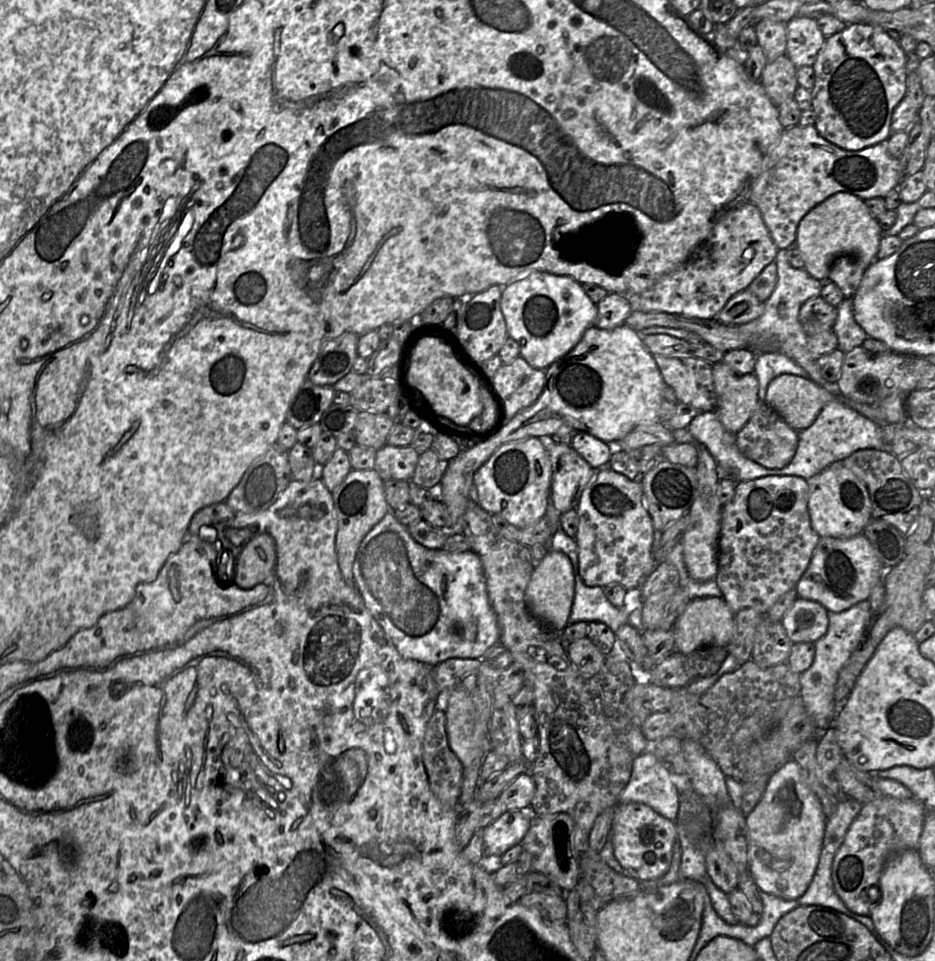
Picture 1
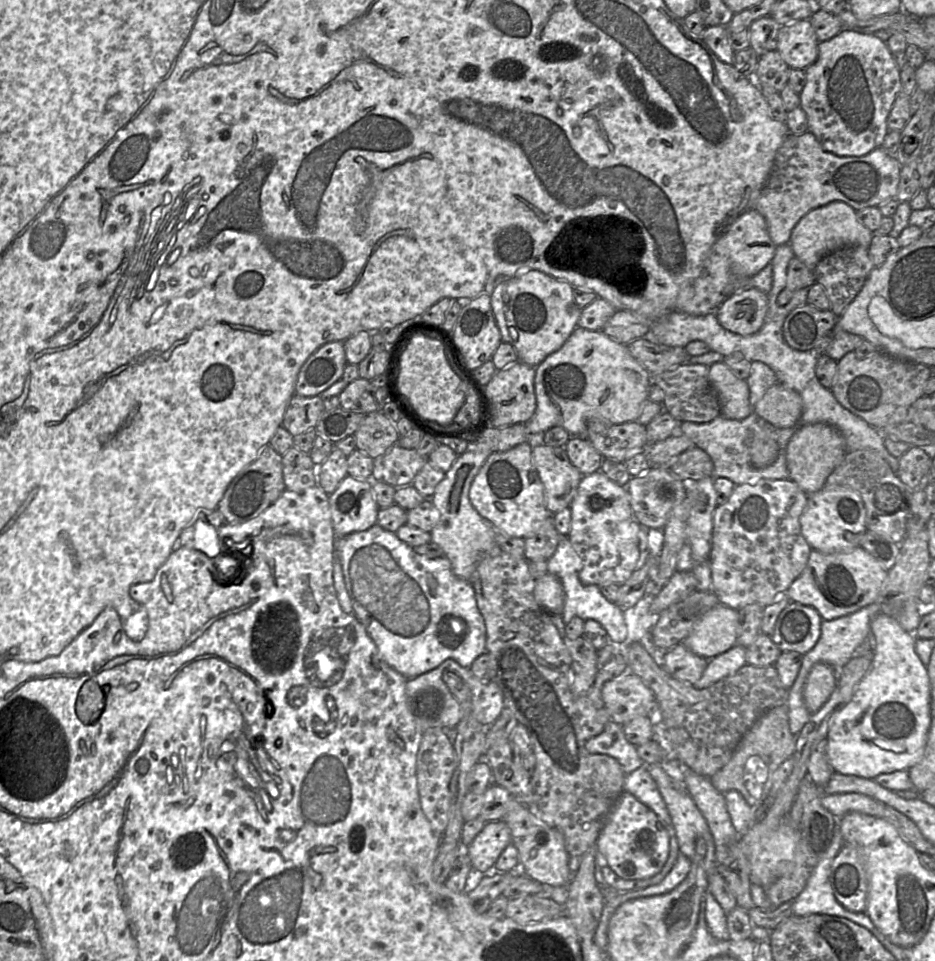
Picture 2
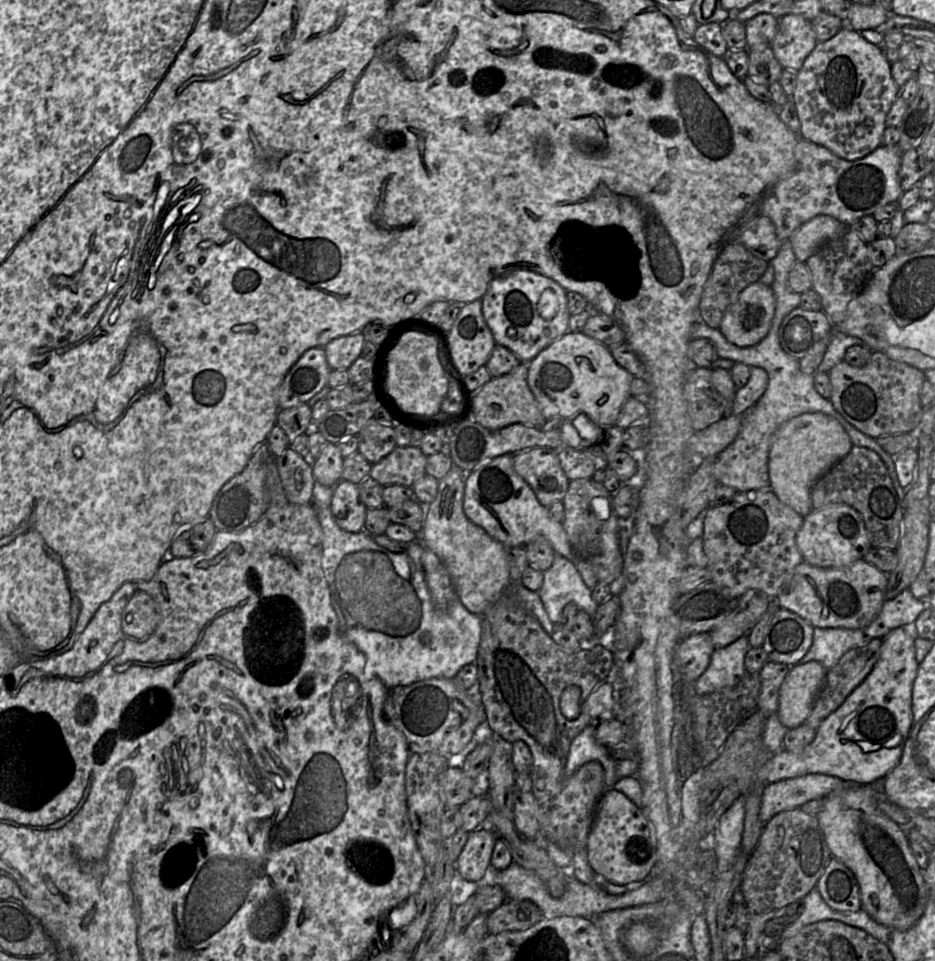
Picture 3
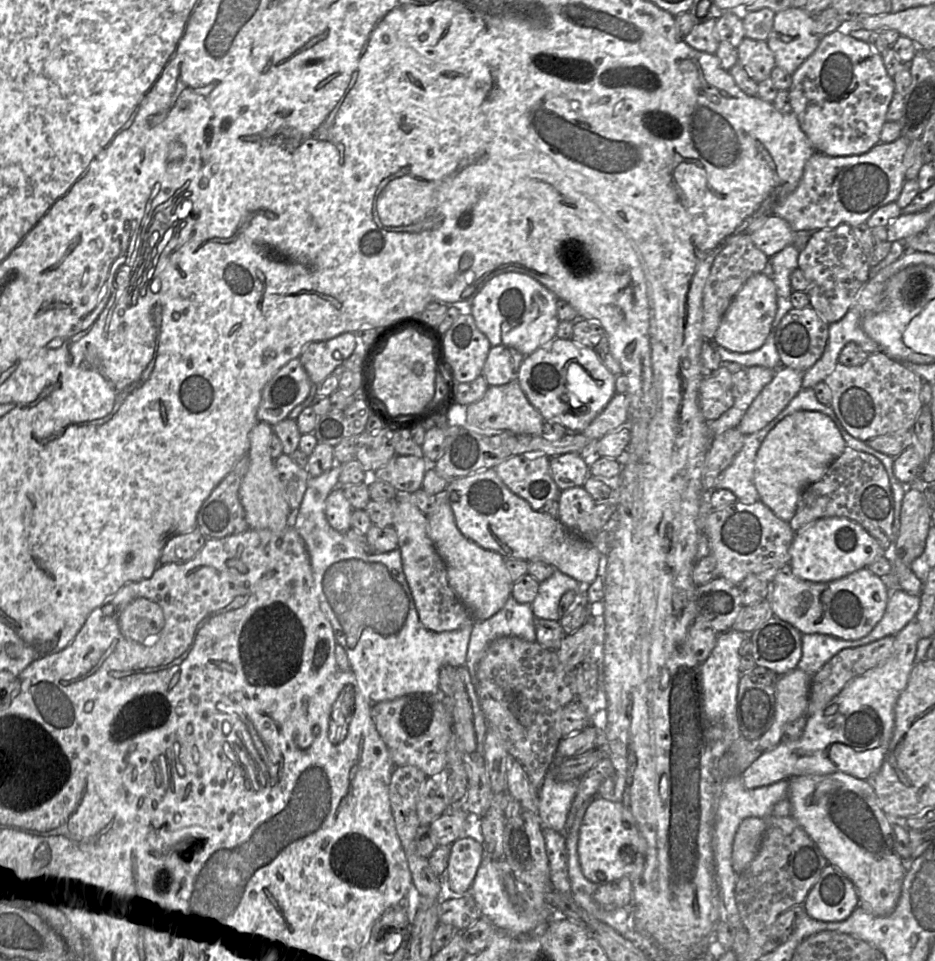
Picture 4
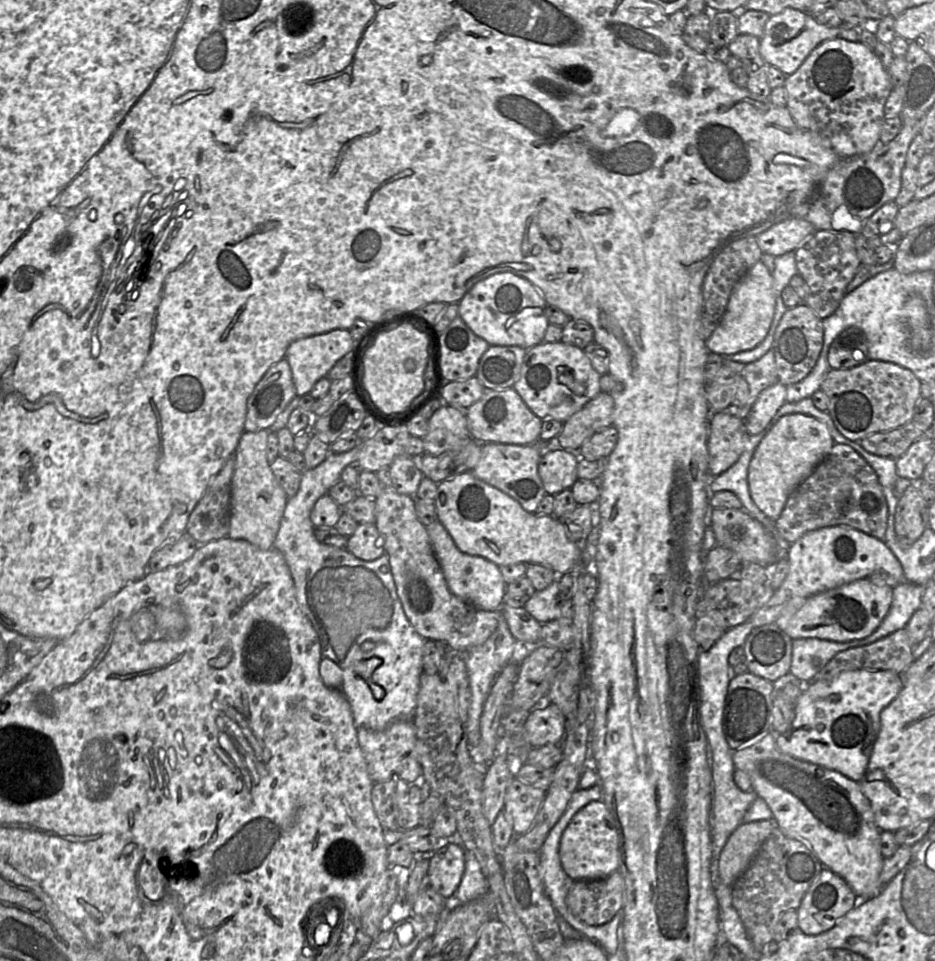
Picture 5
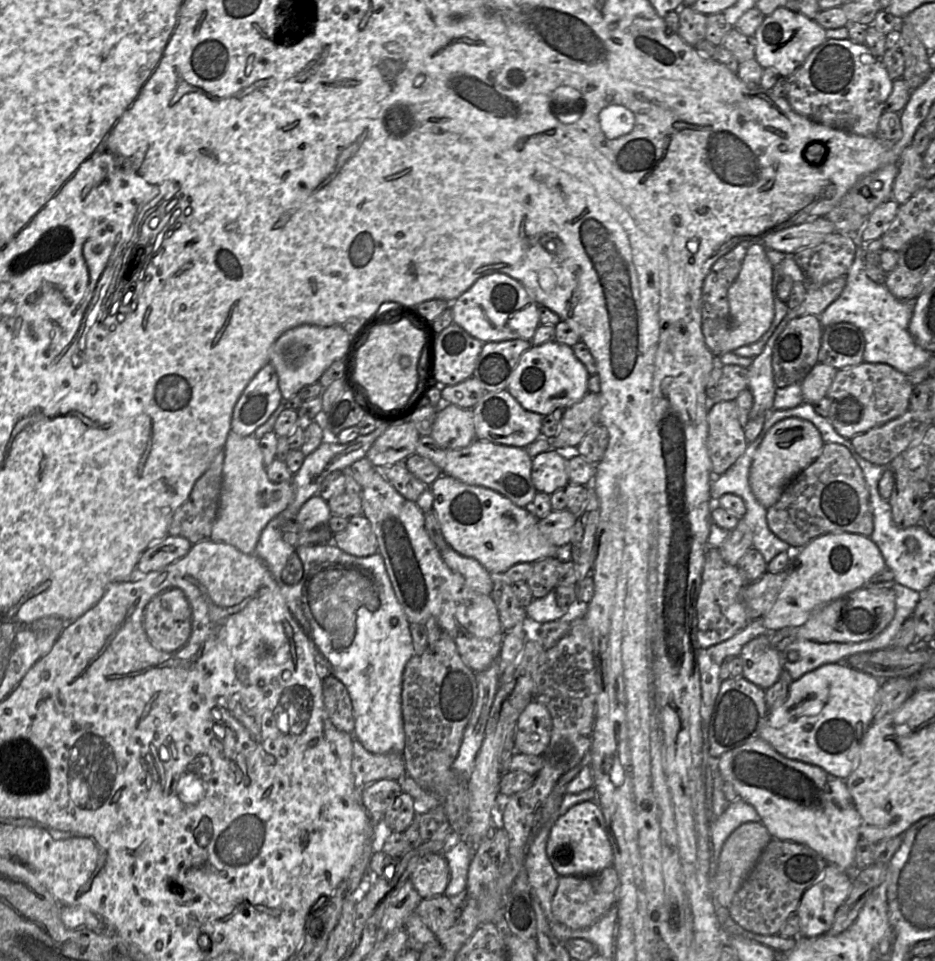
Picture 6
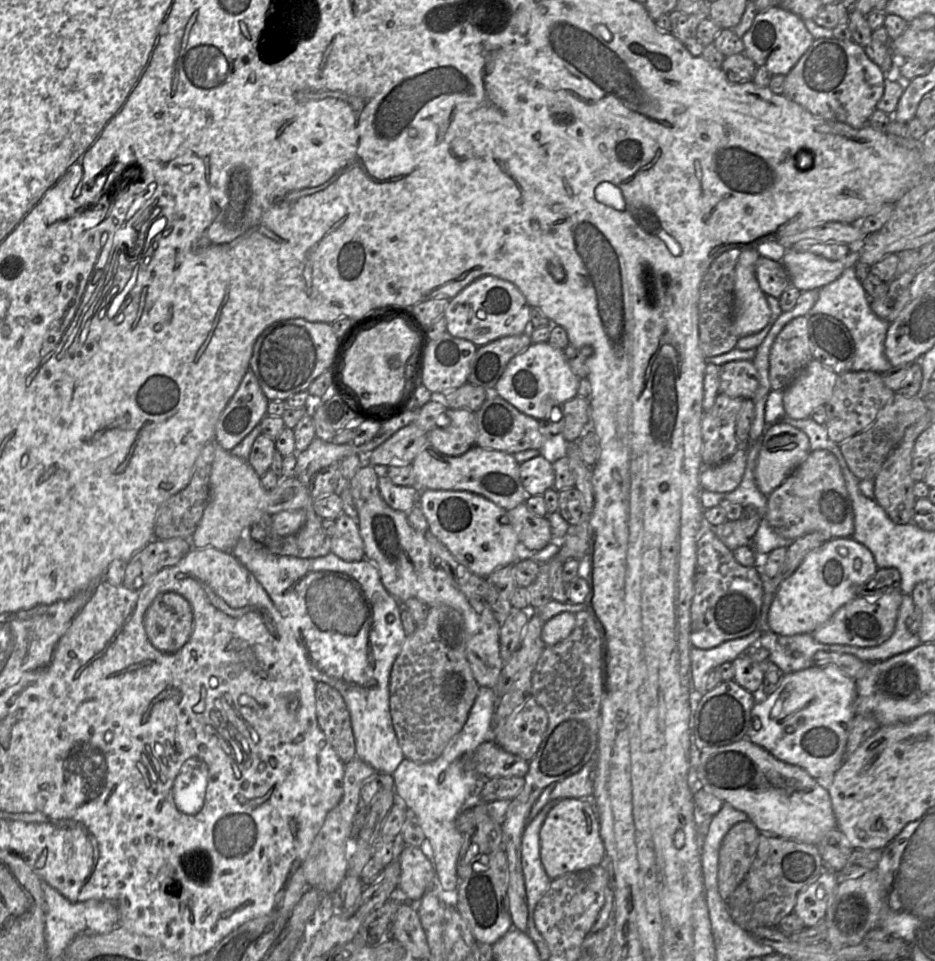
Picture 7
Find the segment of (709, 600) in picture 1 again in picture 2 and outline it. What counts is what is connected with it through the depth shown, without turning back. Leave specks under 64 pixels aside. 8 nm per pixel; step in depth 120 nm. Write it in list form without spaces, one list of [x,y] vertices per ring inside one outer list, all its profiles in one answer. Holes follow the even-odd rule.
[[[719,604],[708,611],[681,642],[690,651],[711,659],[736,645],[738,610]]]

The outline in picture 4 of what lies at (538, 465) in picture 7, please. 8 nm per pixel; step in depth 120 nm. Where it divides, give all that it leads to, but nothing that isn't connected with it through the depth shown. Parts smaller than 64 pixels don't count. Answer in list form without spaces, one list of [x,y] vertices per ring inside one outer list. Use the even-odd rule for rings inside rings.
[[[565,453],[550,457],[551,475],[560,491],[583,486],[590,476],[589,458],[579,453]]]

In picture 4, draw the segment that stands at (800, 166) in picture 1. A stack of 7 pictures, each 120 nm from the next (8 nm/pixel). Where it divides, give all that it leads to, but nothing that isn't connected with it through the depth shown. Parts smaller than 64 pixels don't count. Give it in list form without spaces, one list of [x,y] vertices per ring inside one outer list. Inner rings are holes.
[[[901,136],[891,143],[878,143],[869,152],[846,157],[831,157],[815,151],[807,160],[797,187],[773,209],[772,214],[786,220],[794,232],[833,229],[846,224],[855,227],[881,207],[896,202],[905,183],[903,159],[910,141]]]

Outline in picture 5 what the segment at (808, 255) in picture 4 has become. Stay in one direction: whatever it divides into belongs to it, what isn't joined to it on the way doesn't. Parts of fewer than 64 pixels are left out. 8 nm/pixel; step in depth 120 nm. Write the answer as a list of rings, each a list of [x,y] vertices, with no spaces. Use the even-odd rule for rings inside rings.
[[[815,230],[795,250],[795,261],[798,274],[808,285],[808,296],[801,303],[807,304],[822,320],[839,307],[848,284],[861,265],[855,247],[855,235],[848,231]]]

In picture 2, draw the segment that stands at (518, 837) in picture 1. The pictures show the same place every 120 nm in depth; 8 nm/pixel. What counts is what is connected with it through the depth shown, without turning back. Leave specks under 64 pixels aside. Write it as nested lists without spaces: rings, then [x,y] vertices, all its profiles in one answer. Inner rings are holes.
[[[505,821],[487,822],[472,842],[465,847],[472,869],[489,871],[505,847],[511,843],[511,831]]]

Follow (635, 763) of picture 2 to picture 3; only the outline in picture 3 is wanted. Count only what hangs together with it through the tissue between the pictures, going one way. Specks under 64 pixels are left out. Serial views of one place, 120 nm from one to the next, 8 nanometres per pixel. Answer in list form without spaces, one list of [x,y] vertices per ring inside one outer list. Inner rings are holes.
[[[587,726],[572,740],[564,765],[564,773],[569,776],[583,764],[599,761],[605,771],[605,785],[611,787],[618,779],[615,772],[616,759],[610,756],[608,747],[597,743],[594,736],[596,727]]]

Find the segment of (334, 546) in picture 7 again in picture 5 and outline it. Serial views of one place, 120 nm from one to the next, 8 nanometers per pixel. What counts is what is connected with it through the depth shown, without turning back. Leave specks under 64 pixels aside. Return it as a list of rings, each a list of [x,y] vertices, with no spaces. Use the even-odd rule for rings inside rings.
[[[360,523],[348,537],[346,549],[365,561],[373,561],[385,554],[383,537],[374,523]]]

